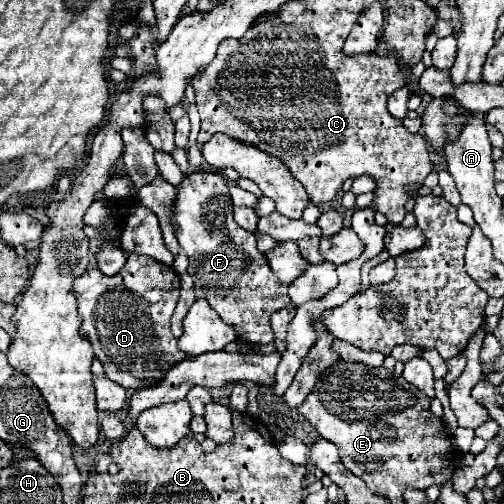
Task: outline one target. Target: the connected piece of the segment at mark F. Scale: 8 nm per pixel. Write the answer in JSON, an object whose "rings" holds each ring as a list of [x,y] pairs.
{"rings":[[[202,169],[188,173],[184,183],[180,183],[180,187],[176,191],[176,201],[174,201],[174,209],[172,209],[174,235],[180,243],[180,247],[188,255],[188,261],[190,261],[188,275],[194,279],[196,295],[206,299],[210,303],[210,307],[228,325],[232,325],[236,329],[238,339],[248,341],[248,343],[256,343],[256,345],[272,343],[274,335],[272,335],[272,327],[270,327],[270,315],[290,303],[290,299],[286,295],[288,285],[284,285],[276,279],[276,275],[268,267],[268,259],[256,247],[256,235],[242,229],[234,221],[232,211],[234,211],[234,205],[230,199],[228,183],[220,173],[202,171]]]}

